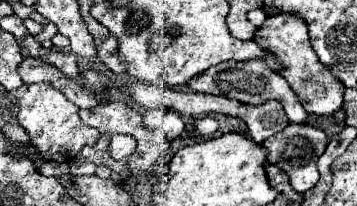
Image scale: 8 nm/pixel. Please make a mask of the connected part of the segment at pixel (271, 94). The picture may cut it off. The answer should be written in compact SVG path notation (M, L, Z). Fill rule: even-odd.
M262 60L248 62L248 64L246 62L224 62L220 66L214 66L212 70L206 70L204 74L200 74L200 78L192 78L188 82L188 88L192 92L214 94L214 96L228 96L228 98L234 98L238 102L254 104L254 106L264 104L268 100L278 100L284 106L286 116L288 116L290 122L294 122L294 124L304 124L306 122L306 110L302 108L298 96L292 92L288 82L278 72L268 68Z

